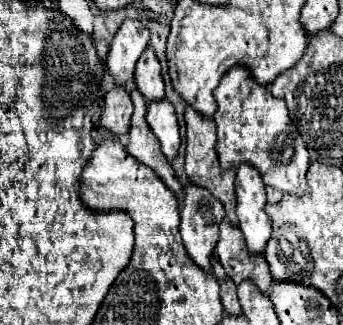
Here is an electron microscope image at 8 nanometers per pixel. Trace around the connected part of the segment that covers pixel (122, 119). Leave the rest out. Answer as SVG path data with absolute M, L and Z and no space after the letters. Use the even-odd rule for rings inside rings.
M116 86L104 98L104 110L102 110L100 124L102 128L110 130L116 136L126 136L130 128L130 116L132 116L130 94L122 86Z

